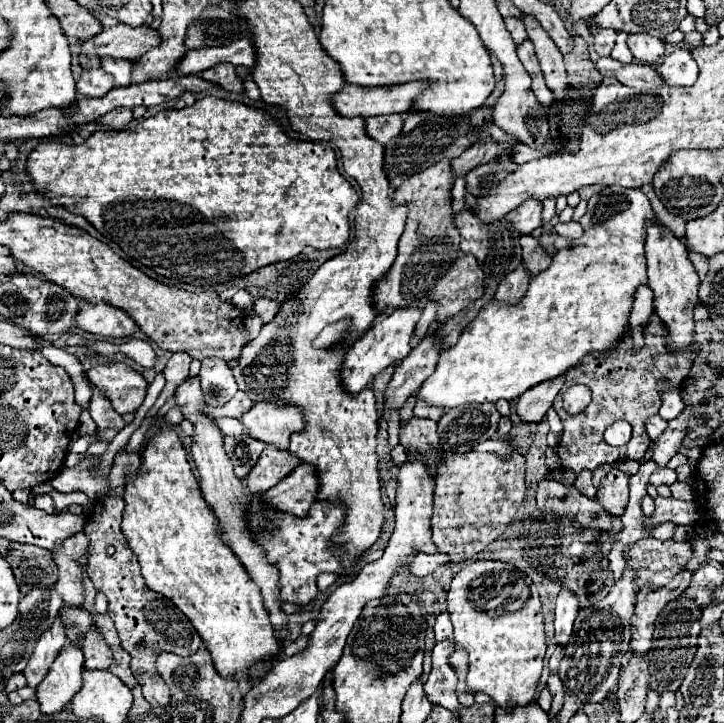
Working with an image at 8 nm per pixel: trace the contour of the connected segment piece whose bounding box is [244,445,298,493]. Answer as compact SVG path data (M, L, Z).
M266 445L262 457L258 459L250 475L244 477L248 491L250 493L268 491L276 483L280 483L296 465L298 465L298 457L294 457L294 453L290 453L288 449L286 451L278 449L274 445Z

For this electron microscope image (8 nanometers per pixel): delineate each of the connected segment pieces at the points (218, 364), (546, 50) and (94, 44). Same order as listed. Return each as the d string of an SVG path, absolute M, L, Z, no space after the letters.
M218 357L202 359L200 383L202 383L206 403L214 403L214 405L228 403L230 397L238 391L232 369L224 359L218 359Z
M522 13L522 23L526 25L526 33L536 47L536 57L540 61L546 85L554 91L554 97L558 101L566 99L564 93L568 89L568 81L566 81L566 69L562 63L560 49L556 47L552 37L542 29L542 25L538 25L538 21L534 17Z
M114 25L110 29L102 29L98 35L82 41L80 53L86 57L112 57L112 59L138 59L140 53L152 49L158 43L156 29L142 25L142 27L128 27L128 25Z

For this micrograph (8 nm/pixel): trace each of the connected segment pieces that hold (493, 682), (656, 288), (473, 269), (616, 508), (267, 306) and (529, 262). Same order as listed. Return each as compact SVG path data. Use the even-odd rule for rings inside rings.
M480 561L468 563L456 573L448 593L448 611L454 625L454 639L468 651L470 693L490 695L498 707L524 707L534 701L546 653L544 619L538 589L532 579L512 565L494 565L482 573Z
M646 223L646 259L648 259L648 287L654 291L654 311L670 331L668 349L682 349L694 339L692 309L698 299L698 275L688 259L686 245L662 223Z
M462 255L452 269L438 281L430 299L440 303L436 321L444 321L474 301L484 297L484 271L474 255Z
M612 469L604 479L604 487L600 485L596 495L602 507L616 517L622 515L628 505L628 479L630 479L628 473Z
M256 299L254 301L254 313L264 321L272 321L274 315L278 311L278 301L272 301L272 299Z
M522 235L520 245L522 245L524 265L530 269L532 275L544 271L544 269L552 263L552 255L550 255L548 251L544 251L544 247L538 243L536 237L532 237L532 235Z

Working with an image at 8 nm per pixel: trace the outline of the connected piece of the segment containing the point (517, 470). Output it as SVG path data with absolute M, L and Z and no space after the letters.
M512 435L496 437L500 443L510 447L510 457L504 459L496 453L476 453L468 451L464 455L452 455L444 461L444 465L438 467L436 475L436 489L434 489L434 515L432 515L432 541L442 553L450 555L452 563L464 561L474 557L478 551L486 549L488 543L492 543L512 521L516 509L520 507L524 499L524 455L514 449Z

